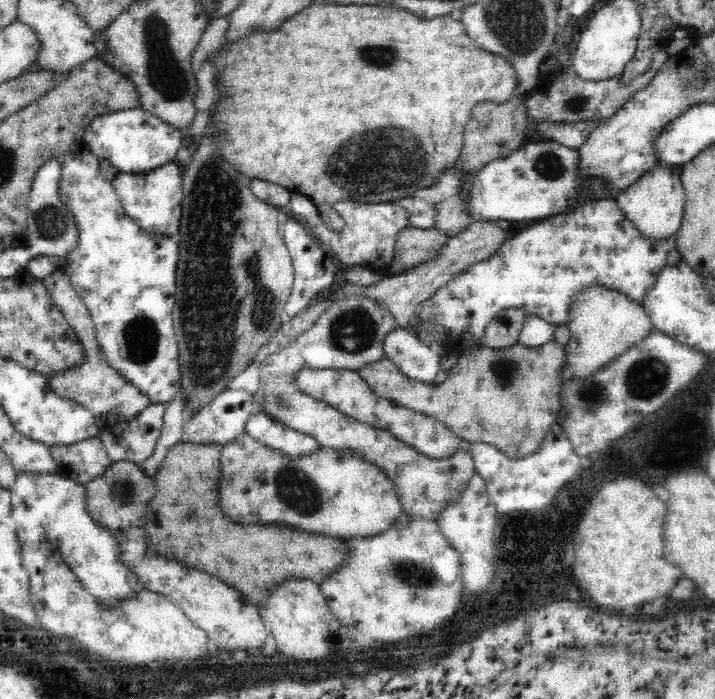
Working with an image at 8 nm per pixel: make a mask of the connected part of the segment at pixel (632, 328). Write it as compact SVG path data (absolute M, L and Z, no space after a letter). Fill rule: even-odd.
M598 283L583 288L579 293L572 295L568 305L568 316L571 337L566 344L566 366L562 368L559 377L562 384L568 379L580 379L581 381L589 377L612 359L626 352L634 343L644 340L654 329L650 317L646 314L642 305L622 292L616 291L616 289L608 289L608 287L598 285Z

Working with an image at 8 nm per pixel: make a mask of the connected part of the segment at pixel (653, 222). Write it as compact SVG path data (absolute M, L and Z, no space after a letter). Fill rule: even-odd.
M658 164L648 169L634 184L630 184L618 198L616 204L624 211L626 219L636 225L644 235L656 240L664 240L679 231L686 202L679 169L670 169L666 164Z

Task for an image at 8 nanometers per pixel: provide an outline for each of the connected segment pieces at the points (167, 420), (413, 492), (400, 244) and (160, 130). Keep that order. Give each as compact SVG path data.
M180 394L174 396L174 398L172 397L172 400L166 404L166 410L163 414L163 427L154 452L148 460L137 463L138 467L147 476L156 478L157 468L162 460L164 460L168 449L181 442L183 421L186 418L185 407L186 399Z
M346 295L328 305L308 330L265 358L260 365L259 386L254 398L260 410L282 424L314 437L319 446L358 451L364 459L380 467L396 486L405 514L435 522L446 508L445 504L457 499L475 476L473 458L468 451L459 448L445 459L424 456L392 433L348 417L327 402L300 392L293 381L302 367L358 371L363 365L380 360L384 357L384 338L396 327L394 315L372 297Z
M406 227L397 236L392 262L387 275L395 275L414 268L417 264L432 260L442 247L447 245L449 236L434 228L421 229Z
M126 108L97 116L85 129L83 141L103 162L128 173L147 173L166 163L177 162L176 152L184 146L182 132L144 109Z

